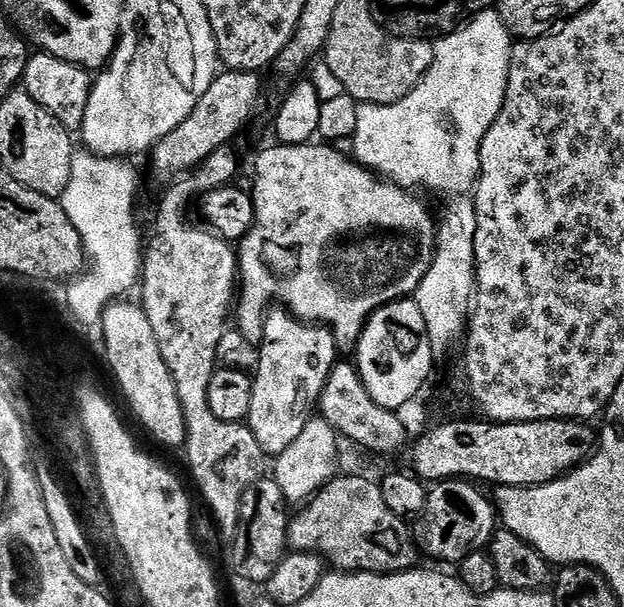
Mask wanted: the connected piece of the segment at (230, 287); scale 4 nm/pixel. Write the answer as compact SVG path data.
M220 147L198 167L168 184L169 192L162 197L161 208L157 211L153 241L144 248L139 303L147 313L147 321L151 321L151 329L155 329L159 353L163 353L163 361L167 361L167 369L179 393L179 403L183 405L183 451L189 454L189 471L206 505L213 510L222 533L233 537L240 525L243 495L266 474L267 456L245 423L219 421L219 417L211 413L211 401L207 401L211 377L219 369L217 354L225 339L225 326L231 323L239 268L234 244L189 216L193 198L195 203L198 197L236 180L233 178L237 175L237 155L229 150L233 149Z

